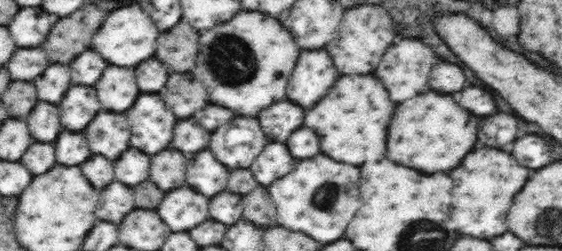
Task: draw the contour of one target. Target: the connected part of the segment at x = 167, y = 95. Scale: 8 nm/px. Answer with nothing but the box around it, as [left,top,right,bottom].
[160,73,210,119]

